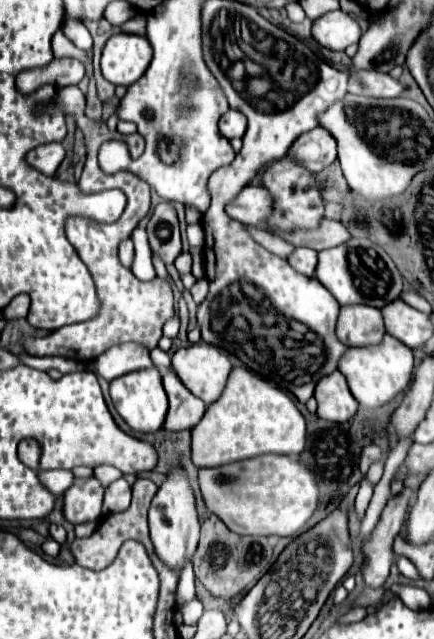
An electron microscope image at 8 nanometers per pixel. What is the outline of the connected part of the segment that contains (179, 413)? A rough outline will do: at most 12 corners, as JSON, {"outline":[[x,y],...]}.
{"outline":[[163,374],[169,412],[163,428],[191,430],[205,414],[195,398],[175,376]]}

